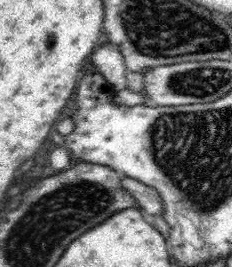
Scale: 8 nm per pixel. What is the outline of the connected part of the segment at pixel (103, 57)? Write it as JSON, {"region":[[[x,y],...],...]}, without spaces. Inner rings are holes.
{"region":[[[107,41],[93,51],[91,61],[96,65],[102,77],[104,77],[114,89],[122,90],[127,88],[127,66],[125,58],[119,50],[119,46]]]}

